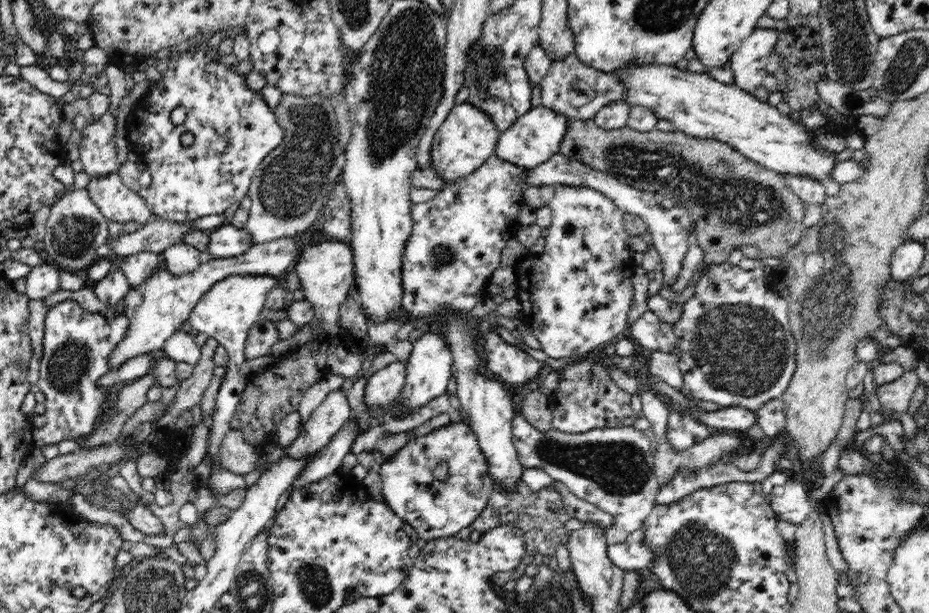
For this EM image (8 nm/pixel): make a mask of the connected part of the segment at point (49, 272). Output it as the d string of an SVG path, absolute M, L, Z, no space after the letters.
M47 263L31 267L26 275L25 293L30 299L44 301L47 296L60 289L60 269Z

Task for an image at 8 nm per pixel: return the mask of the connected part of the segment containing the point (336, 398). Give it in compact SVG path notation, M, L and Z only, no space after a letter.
M340 389L329 392L326 400L312 412L303 424L302 431L288 446L284 446L281 457L299 459L314 456L348 422L356 423L356 434L364 432L358 418L352 417L346 395Z

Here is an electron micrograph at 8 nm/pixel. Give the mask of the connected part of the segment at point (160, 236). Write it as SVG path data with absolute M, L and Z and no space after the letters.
M160 219L158 221L148 220L143 223L140 230L132 233L122 232L118 238L114 238L105 231L107 240L105 244L114 252L115 256L127 257L138 252L162 252L174 244L181 243L183 235L192 231L186 223L177 223Z

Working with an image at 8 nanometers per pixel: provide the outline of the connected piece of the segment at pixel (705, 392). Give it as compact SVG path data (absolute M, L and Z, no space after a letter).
M729 262L698 264L695 293L683 305L682 316L672 330L676 347L680 348L678 367L683 377L684 390L696 398L720 406L736 406L756 411L764 402L780 397L796 370L796 341L788 322L786 299L770 290L769 273L762 266L742 270Z

